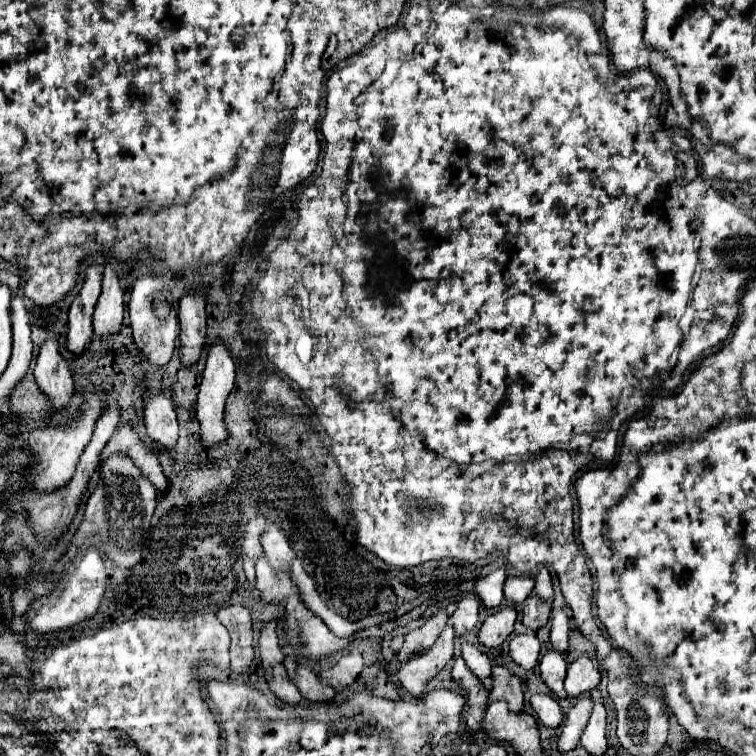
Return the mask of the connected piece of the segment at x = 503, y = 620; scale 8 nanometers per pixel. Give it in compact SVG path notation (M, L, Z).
M502 607L498 613L492 613L490 617L486 617L486 621L480 627L480 643L486 647L498 647L502 645L502 641L508 639L508 635L514 629L514 621L516 621L516 611L514 607Z

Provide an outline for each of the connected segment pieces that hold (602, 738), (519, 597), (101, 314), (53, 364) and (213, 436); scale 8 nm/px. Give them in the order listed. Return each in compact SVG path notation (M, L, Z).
M594 703L594 709L582 733L580 745L590 755L602 755L606 751L606 709L602 703Z
M512 573L512 575L508 575L506 585L504 585L504 597L506 597L506 601L518 605L524 599L528 599L532 589L534 589L534 579L530 579L526 575L514 575Z
M110 261L104 267L104 279L102 279L102 293L96 303L94 311L94 333L104 337L110 333L116 333L122 325L124 317L124 293L118 283L116 263Z
M46 339L38 353L34 379L40 391L52 401L52 405L56 409L64 409L68 407L70 397L74 393L74 383L70 363L60 355L58 349L58 339Z
M218 339L210 347L200 393L198 393L198 403L196 403L196 417L200 421L200 435L202 435L204 445L216 445L228 437L228 431L222 421L222 413L224 413L226 397L230 395L232 389L234 389L234 359L232 359L228 347Z

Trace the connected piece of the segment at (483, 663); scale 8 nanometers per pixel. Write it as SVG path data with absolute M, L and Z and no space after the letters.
M462 643L462 657L466 661L466 665L470 667L470 671L480 679L482 687L484 689L490 689L492 687L492 681L490 681L490 659L484 651L480 651L478 647L474 647L472 643Z

